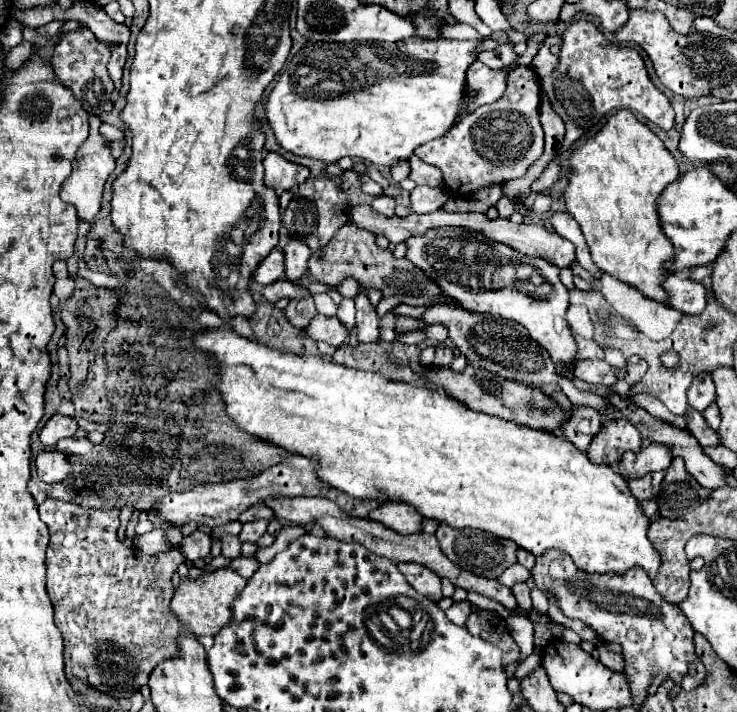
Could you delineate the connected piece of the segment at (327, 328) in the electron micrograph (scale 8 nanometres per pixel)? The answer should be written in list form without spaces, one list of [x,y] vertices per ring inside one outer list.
[[[316,315],[308,327],[302,331],[304,337],[312,341],[324,341],[334,347],[340,347],[346,341],[346,329],[336,317],[326,317],[326,315]]]

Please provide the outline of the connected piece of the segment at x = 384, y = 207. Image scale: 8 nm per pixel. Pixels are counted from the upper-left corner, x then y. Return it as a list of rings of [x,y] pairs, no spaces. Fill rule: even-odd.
[[[386,195],[376,197],[374,203],[372,203],[372,209],[378,211],[380,215],[386,215],[386,217],[394,217],[394,207],[396,207],[394,199],[392,197],[386,197]]]

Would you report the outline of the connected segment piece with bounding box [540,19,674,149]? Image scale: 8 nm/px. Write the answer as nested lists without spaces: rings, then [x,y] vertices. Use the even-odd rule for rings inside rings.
[[[586,19],[570,23],[560,39],[560,63],[550,75],[540,79],[540,89],[550,99],[554,113],[560,115],[566,125],[562,149],[568,149],[612,109],[638,111],[664,131],[674,127],[674,109],[670,101],[652,85],[644,61],[634,47],[610,43],[602,31]]]

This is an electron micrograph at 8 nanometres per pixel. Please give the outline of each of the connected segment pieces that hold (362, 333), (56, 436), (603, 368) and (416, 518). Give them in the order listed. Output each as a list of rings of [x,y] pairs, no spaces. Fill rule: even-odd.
[[[366,291],[356,297],[356,331],[360,343],[376,343],[378,337],[378,315],[376,309],[370,305]]]
[[[56,413],[48,419],[44,429],[40,431],[40,443],[44,447],[54,447],[60,439],[74,437],[76,431],[78,431],[78,423],[74,417],[64,417],[62,413]]]
[[[580,359],[576,363],[576,371],[574,375],[586,383],[594,383],[594,385],[608,385],[614,387],[614,383],[618,381],[618,369],[614,369],[612,365],[608,365],[606,361],[590,361],[590,359]]]
[[[382,503],[376,507],[370,517],[378,523],[384,523],[388,529],[410,535],[410,533],[420,533],[422,531],[422,517],[414,507],[408,505],[396,505],[396,503]]]

